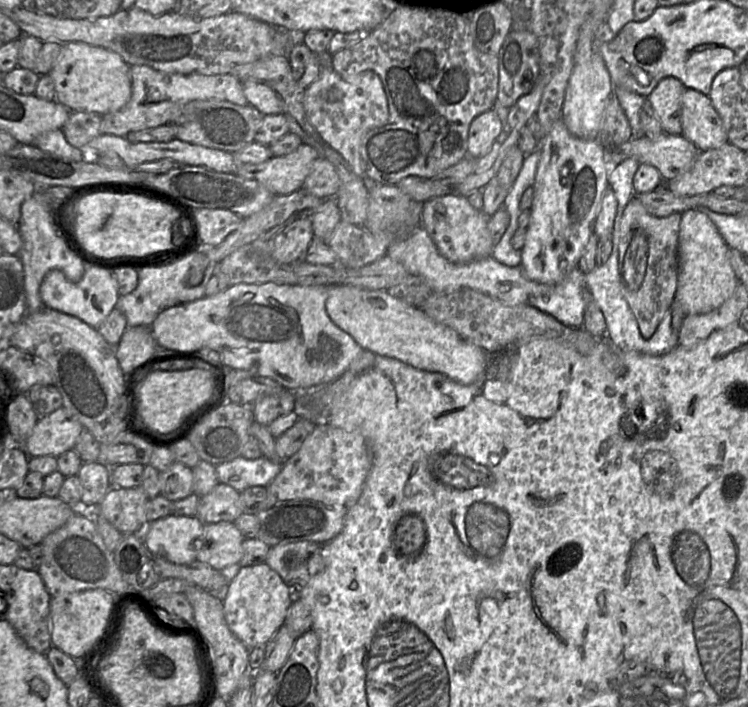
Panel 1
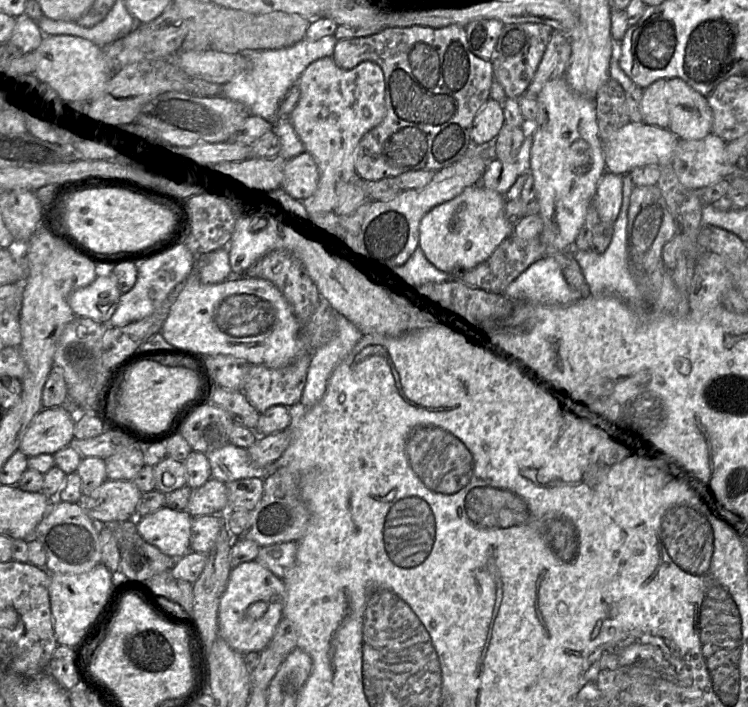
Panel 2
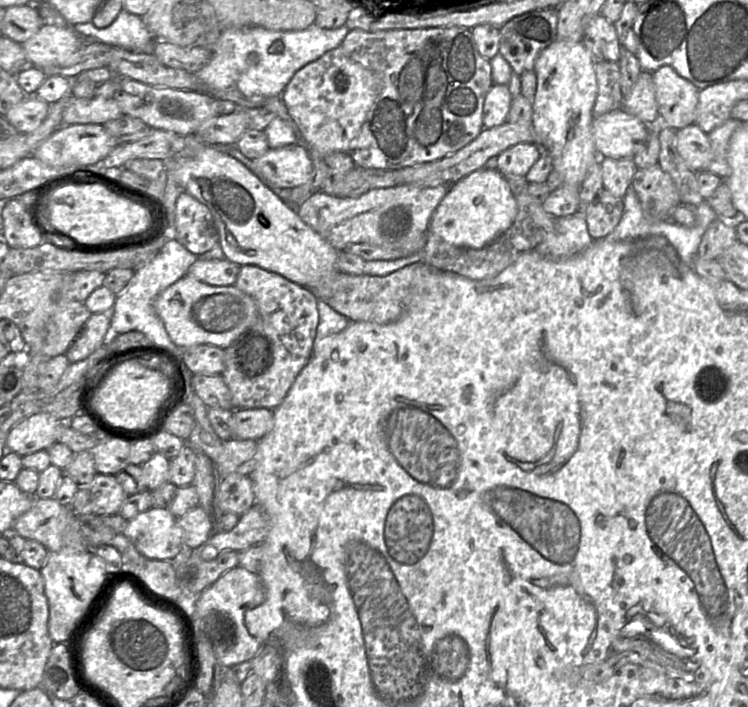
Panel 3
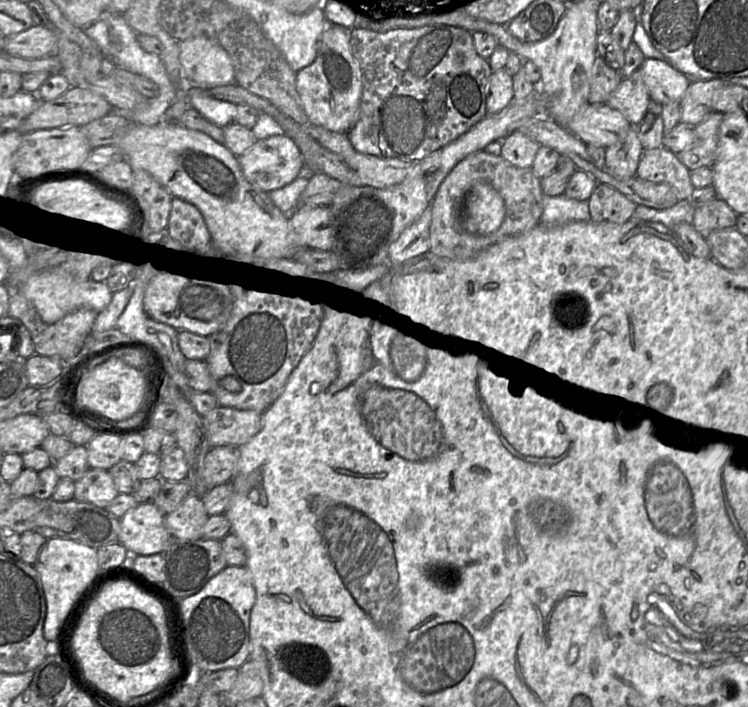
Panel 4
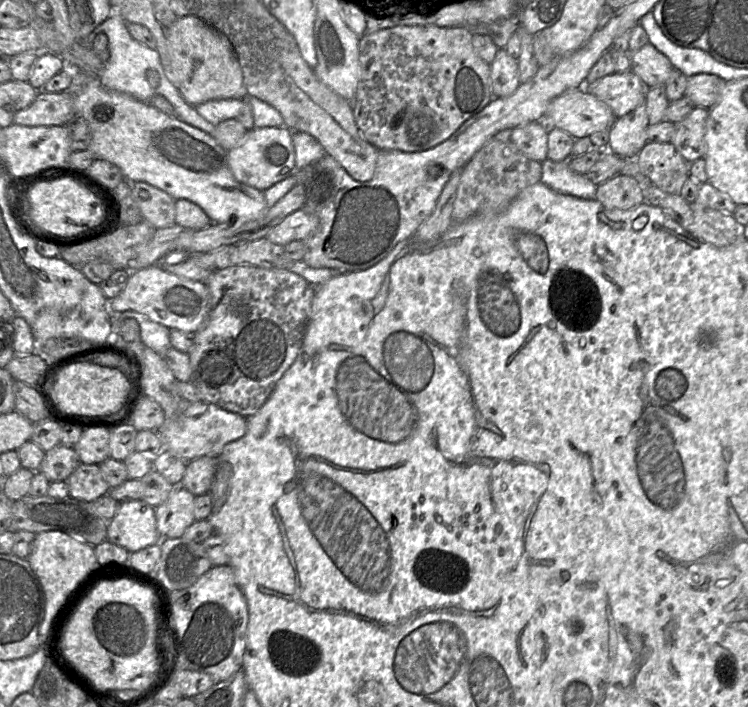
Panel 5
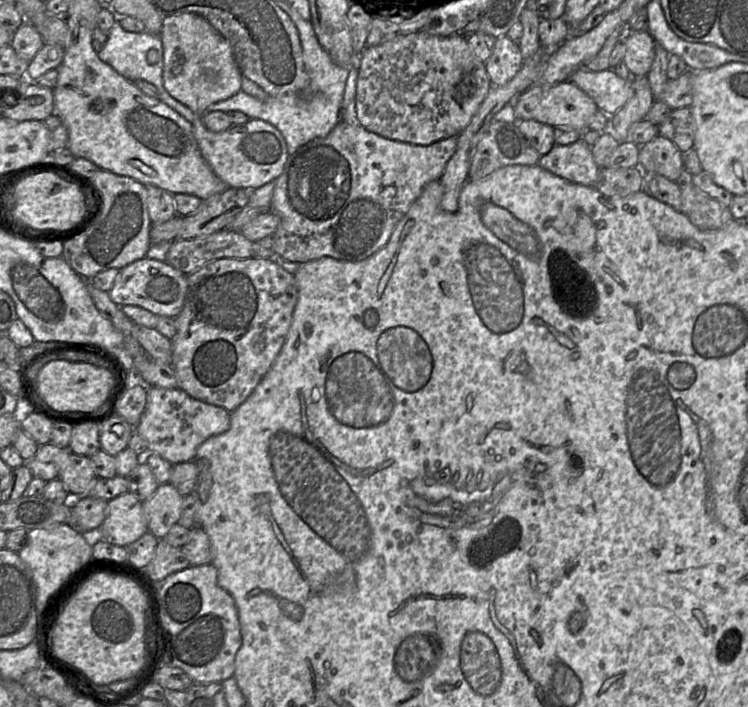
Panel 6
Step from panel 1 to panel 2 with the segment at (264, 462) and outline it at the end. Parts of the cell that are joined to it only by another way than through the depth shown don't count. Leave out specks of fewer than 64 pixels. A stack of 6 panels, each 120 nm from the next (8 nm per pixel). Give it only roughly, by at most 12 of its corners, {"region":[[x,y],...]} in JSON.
{"region":[[227,443],[207,454],[212,478],[224,484],[264,478],[277,460],[256,465],[247,449]]}

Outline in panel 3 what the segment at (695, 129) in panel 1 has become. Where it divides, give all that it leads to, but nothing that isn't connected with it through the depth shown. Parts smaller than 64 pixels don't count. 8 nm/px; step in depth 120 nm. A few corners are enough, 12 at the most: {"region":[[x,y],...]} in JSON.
{"region":[[671,66],[652,73],[660,123],[695,123],[699,89]]}

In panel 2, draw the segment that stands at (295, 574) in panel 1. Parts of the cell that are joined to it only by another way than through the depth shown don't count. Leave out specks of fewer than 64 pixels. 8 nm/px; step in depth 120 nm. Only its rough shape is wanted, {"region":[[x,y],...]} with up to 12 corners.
{"region":[[297,544],[261,547],[255,560],[284,580],[295,565]]}

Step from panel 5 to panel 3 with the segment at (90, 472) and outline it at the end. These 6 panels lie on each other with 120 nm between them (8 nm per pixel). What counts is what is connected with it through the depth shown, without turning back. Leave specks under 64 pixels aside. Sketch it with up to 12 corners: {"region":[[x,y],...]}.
{"region":[[115,475],[78,486],[76,515],[115,515],[126,498]]}

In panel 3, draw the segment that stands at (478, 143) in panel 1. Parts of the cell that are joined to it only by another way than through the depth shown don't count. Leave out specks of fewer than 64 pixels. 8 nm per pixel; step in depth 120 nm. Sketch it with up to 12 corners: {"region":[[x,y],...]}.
{"region":[[493,84],[483,107],[483,126],[507,121],[512,104],[508,84]]}

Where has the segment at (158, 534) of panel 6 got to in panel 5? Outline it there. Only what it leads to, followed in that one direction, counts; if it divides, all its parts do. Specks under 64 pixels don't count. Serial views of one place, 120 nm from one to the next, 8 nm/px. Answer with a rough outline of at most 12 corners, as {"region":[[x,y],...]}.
{"region":[[174,486],[155,508],[162,538],[181,538],[195,522],[195,495]]}

